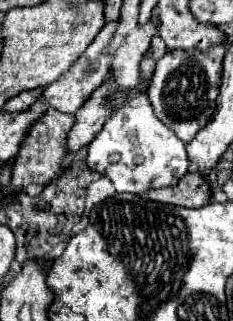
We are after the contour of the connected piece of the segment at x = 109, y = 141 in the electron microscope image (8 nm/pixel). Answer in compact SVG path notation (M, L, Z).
M143 85L141 93L131 99L115 93L111 101L117 101L119 111L115 111L109 121L105 121L101 133L89 143L87 165L93 171L107 175L121 193L147 193L151 189L177 185L191 163L185 143L155 117L145 89L147 87Z

